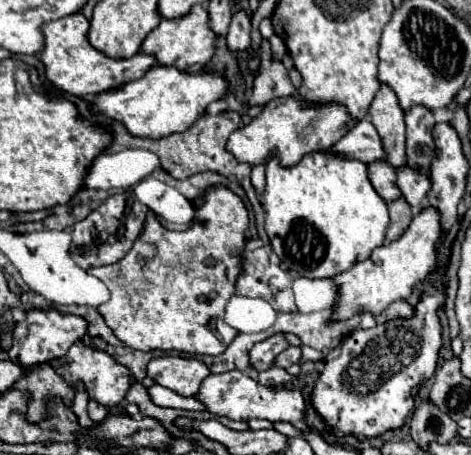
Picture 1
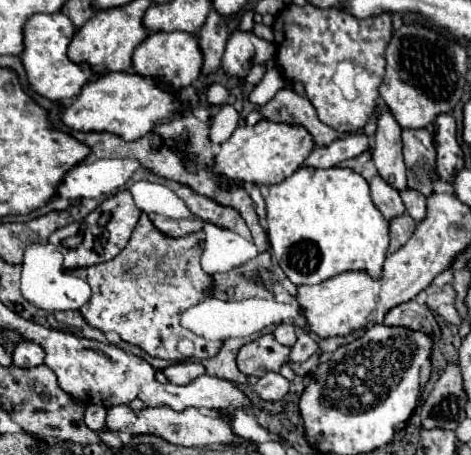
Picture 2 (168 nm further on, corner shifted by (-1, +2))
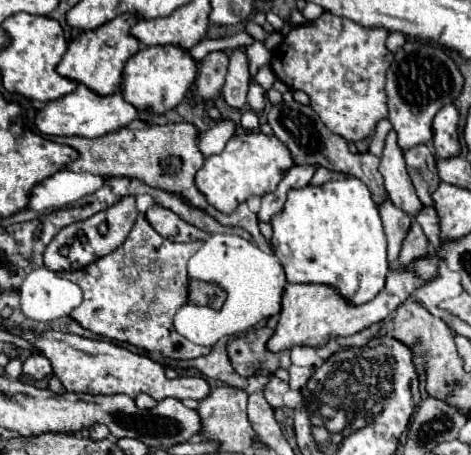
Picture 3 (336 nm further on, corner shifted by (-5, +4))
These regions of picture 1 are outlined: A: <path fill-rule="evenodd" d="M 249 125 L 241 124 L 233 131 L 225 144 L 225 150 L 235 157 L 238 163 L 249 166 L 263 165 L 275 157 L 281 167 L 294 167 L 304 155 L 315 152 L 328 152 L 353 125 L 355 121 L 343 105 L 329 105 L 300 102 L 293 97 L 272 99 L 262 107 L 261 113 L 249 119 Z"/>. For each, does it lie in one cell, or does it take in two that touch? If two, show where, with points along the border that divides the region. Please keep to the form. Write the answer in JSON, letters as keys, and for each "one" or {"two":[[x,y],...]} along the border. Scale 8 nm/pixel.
{"A":"one"}

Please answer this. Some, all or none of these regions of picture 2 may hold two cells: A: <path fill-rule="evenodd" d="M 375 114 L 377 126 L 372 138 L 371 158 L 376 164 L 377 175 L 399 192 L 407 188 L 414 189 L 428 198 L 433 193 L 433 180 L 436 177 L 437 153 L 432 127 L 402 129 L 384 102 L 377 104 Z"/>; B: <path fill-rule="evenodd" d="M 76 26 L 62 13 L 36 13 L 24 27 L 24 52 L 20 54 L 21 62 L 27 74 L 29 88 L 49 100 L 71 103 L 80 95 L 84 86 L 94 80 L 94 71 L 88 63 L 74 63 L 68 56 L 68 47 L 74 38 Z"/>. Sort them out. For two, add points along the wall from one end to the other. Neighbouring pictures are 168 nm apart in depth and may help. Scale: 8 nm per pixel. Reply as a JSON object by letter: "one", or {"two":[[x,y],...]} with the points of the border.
{"A":{"two":[[403,129],[400,135],[407,187]]},"B":"one"}

